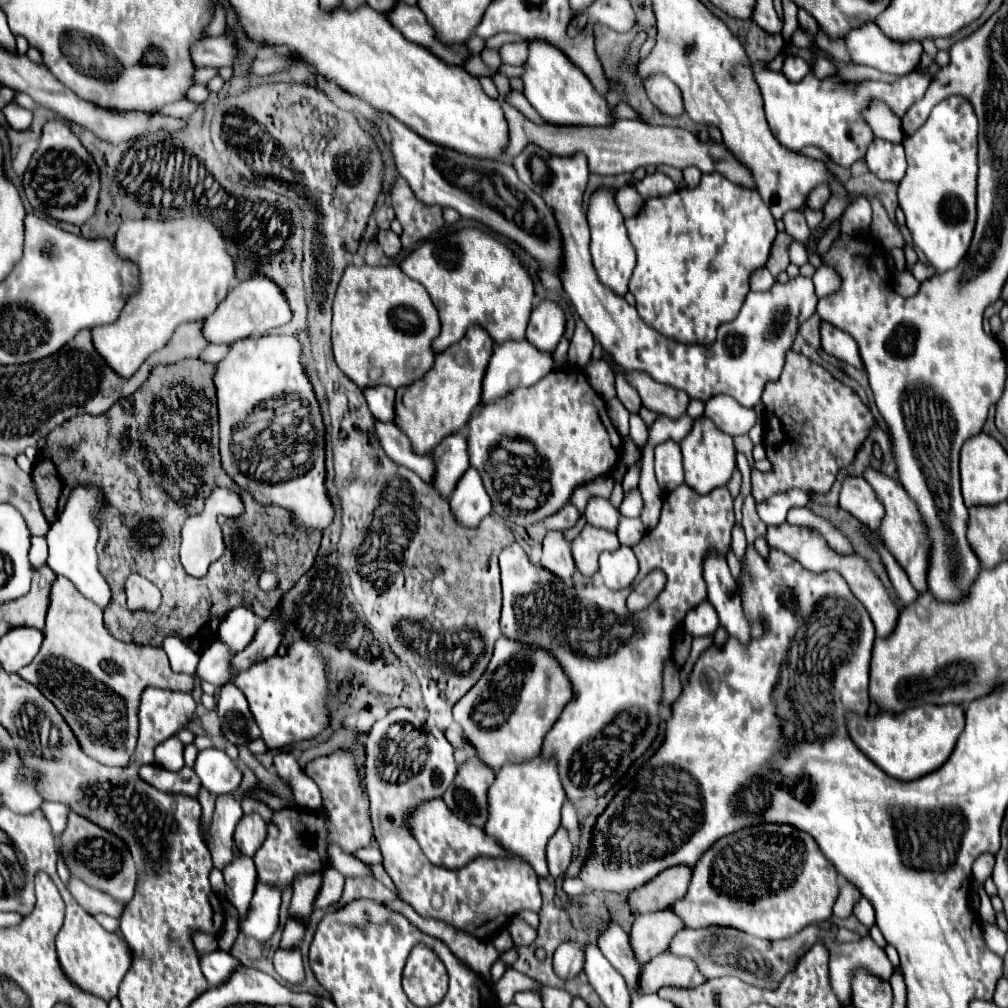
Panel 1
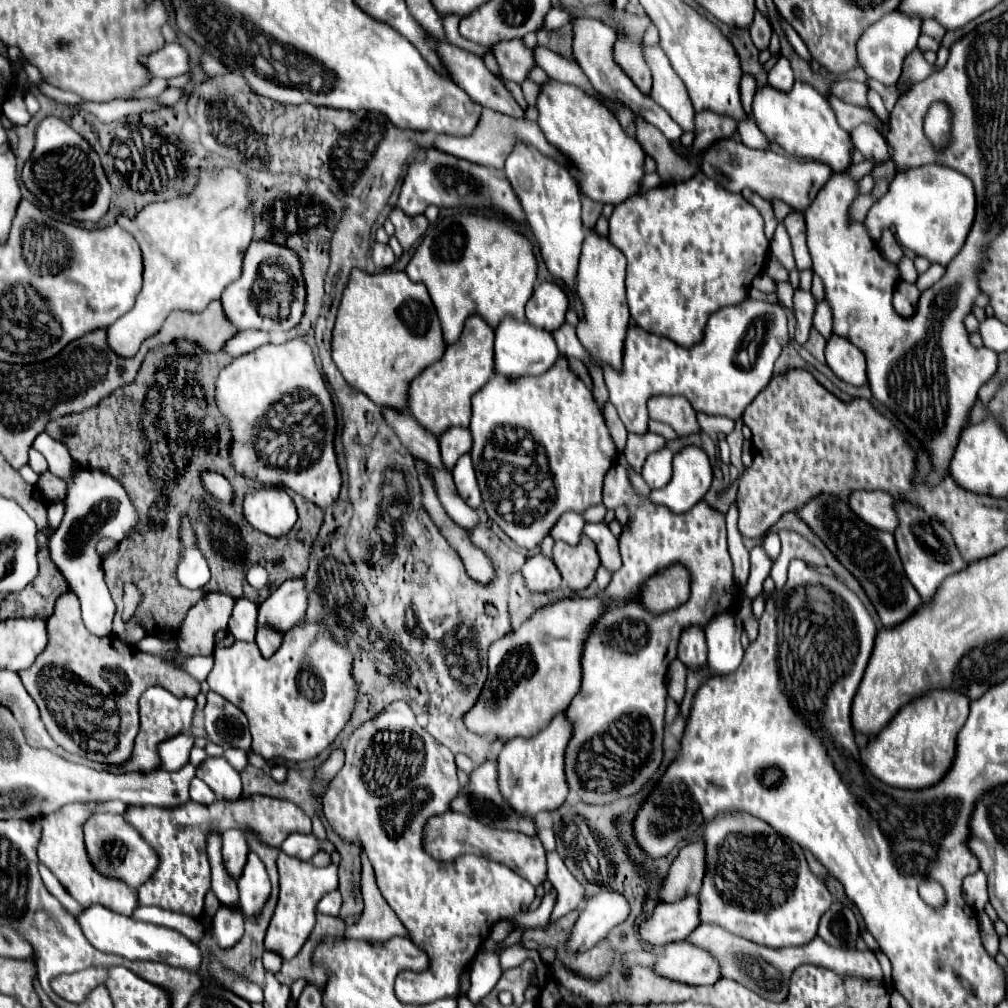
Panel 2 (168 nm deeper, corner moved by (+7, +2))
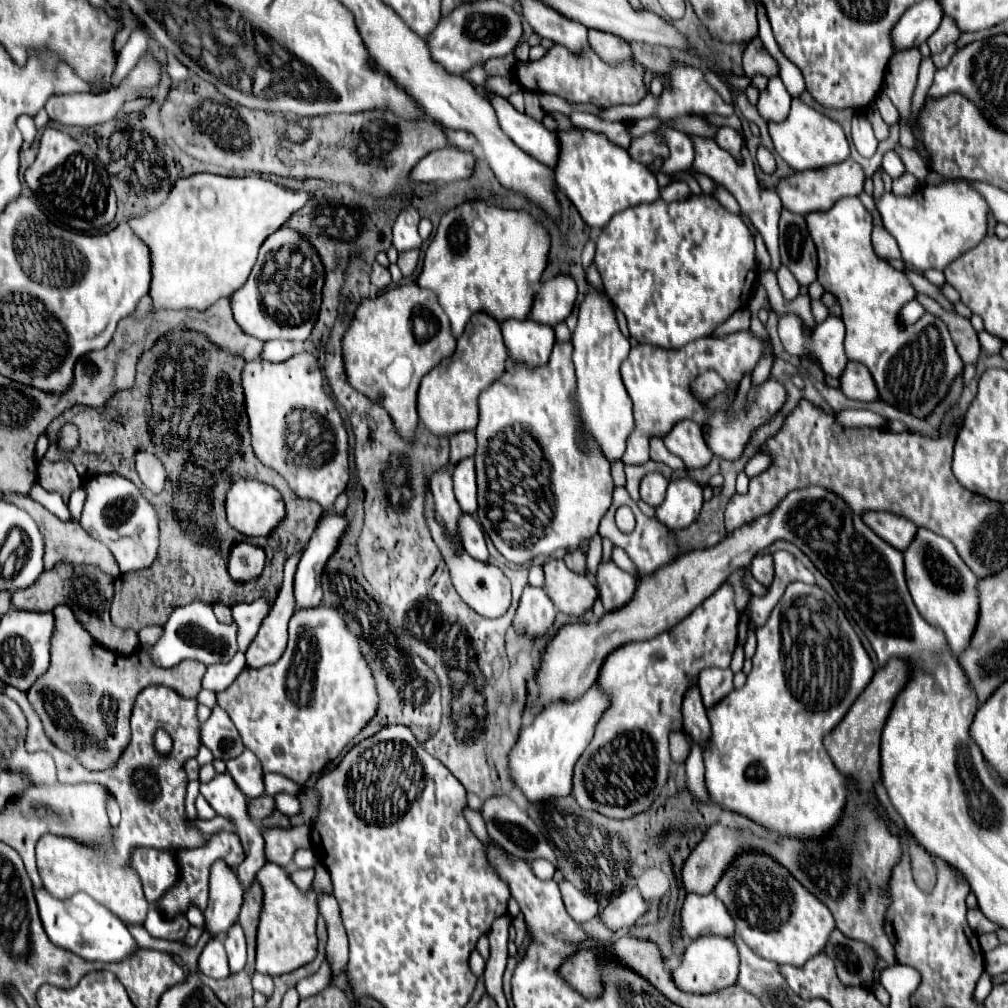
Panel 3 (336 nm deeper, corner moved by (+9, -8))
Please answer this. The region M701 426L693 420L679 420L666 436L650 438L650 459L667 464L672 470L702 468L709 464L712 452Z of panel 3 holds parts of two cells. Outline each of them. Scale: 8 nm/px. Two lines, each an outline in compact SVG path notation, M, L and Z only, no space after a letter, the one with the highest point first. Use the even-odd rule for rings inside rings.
M679 420L671 427L670 432L661 438L666 448L689 469L702 468L712 459L712 452L706 444L701 428L693 420Z
M651 437L649 447L650 459L664 462L672 470L684 468L684 462L666 448L665 443L663 443L660 437Z

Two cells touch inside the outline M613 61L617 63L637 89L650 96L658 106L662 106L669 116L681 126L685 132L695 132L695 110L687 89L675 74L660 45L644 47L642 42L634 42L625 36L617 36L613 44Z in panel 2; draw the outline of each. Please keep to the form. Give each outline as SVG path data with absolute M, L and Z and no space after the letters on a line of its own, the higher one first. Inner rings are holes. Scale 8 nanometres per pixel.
M617 36L613 44L613 61L617 63L637 89L649 95L652 74L644 58L644 44L625 36Z
M660 45L644 47L644 58L652 74L648 96L662 106L685 132L695 132L695 110L687 89L675 74Z

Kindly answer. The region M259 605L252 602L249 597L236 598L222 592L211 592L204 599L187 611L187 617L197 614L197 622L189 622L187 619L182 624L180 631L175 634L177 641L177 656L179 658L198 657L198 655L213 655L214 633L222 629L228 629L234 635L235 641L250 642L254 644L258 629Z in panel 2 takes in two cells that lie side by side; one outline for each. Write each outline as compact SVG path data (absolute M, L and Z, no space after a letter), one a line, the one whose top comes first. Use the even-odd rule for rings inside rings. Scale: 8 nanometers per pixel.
M211 592L187 611L187 617L197 614L197 622L187 619L175 634L179 658L213 655L214 633L228 629L236 599L222 592Z
M249 597L236 598L228 631L234 635L235 641L250 642L254 644L258 629L259 605L252 602Z

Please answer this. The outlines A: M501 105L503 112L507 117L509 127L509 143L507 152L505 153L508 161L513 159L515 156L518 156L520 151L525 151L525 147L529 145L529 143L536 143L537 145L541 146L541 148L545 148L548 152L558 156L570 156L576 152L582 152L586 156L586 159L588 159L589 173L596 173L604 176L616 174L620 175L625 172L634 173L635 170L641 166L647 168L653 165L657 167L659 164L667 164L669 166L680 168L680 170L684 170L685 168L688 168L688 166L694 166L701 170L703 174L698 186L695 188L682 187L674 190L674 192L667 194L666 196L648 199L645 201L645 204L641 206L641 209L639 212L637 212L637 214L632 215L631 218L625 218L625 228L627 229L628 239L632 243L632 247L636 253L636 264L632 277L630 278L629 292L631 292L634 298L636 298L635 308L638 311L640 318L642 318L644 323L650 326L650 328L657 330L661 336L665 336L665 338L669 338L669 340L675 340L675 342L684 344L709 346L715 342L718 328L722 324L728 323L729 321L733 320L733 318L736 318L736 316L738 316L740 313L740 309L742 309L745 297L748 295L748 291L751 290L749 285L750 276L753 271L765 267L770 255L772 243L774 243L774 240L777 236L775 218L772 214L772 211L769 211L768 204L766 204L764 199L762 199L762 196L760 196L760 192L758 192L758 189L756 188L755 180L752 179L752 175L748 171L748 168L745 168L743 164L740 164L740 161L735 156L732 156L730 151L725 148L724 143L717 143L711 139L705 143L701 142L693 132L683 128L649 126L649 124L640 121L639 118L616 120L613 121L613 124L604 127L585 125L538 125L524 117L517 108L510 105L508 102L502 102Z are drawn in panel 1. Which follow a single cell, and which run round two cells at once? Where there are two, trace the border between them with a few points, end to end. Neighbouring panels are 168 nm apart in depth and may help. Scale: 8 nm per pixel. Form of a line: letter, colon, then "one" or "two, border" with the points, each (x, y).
A: two, border (703, 173), (717, 171), (731, 181), (755, 188)

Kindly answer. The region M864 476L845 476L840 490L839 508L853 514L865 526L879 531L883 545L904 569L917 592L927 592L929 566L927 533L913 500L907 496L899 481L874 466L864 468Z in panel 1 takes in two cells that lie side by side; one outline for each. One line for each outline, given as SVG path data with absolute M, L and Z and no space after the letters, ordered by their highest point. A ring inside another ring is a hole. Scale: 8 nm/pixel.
M866 466L863 475L864 480L871 484L876 497L882 503L883 518L879 524L882 544L886 545L890 554L904 569L917 592L927 592L927 569L929 566L927 533L925 533L923 520L921 520L921 516L917 512L916 504L907 496L899 481L877 470L874 466Z
M845 476L840 490L839 508L853 514L865 526L879 531L883 518L882 503L879 502L871 484L863 476Z

